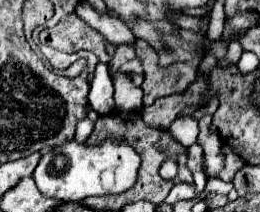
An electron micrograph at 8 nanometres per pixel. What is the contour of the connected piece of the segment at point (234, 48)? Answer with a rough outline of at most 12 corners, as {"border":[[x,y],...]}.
{"border":[[237,40],[229,44],[224,67],[236,64],[243,49]]}

